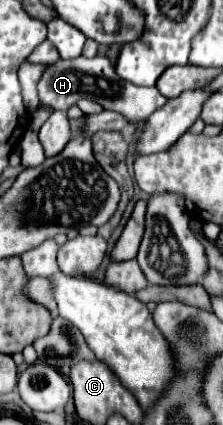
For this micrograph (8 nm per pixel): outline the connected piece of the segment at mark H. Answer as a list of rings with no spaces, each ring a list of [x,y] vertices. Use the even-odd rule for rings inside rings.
[[[98,54],[94,58],[78,56],[72,60],[58,60],[42,74],[42,78],[38,82],[38,90],[40,90],[40,102],[46,106],[52,106],[54,110],[68,110],[80,98],[86,98],[86,100],[98,102],[104,110],[122,114],[128,120],[128,124],[132,124],[132,126],[140,126],[154,110],[158,110],[166,104],[166,98],[154,86],[140,88],[130,82],[124,82],[116,74],[110,58],[104,54]]]

